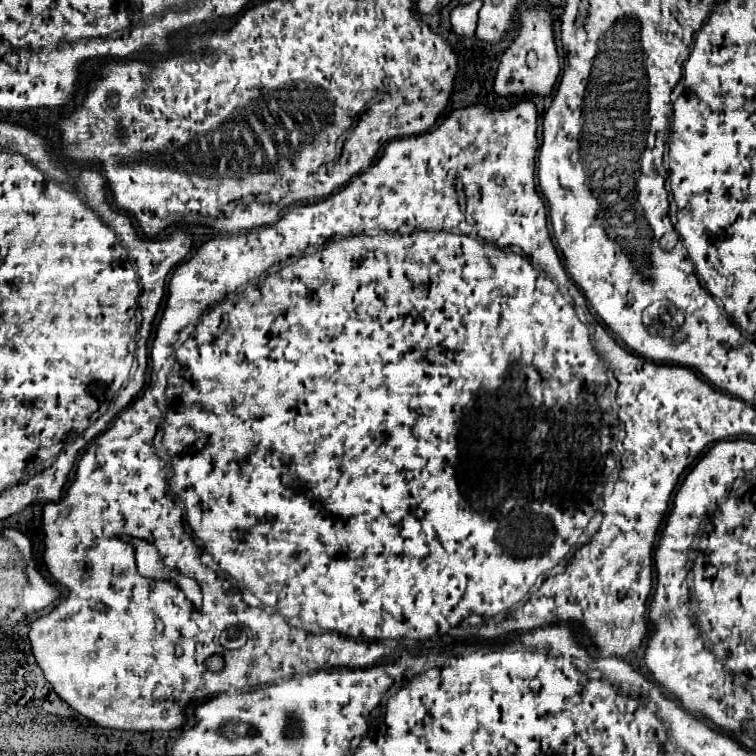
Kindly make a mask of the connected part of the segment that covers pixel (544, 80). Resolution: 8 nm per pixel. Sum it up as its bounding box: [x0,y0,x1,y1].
[493,6,561,98]

